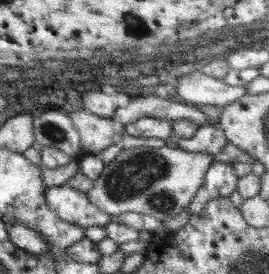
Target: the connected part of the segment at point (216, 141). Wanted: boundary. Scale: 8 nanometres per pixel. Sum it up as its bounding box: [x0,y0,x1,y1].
[177,125,228,156]

